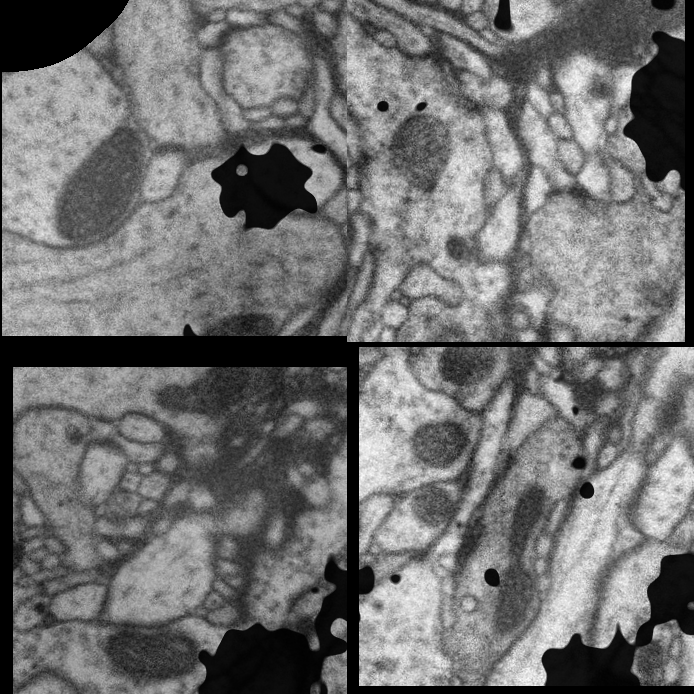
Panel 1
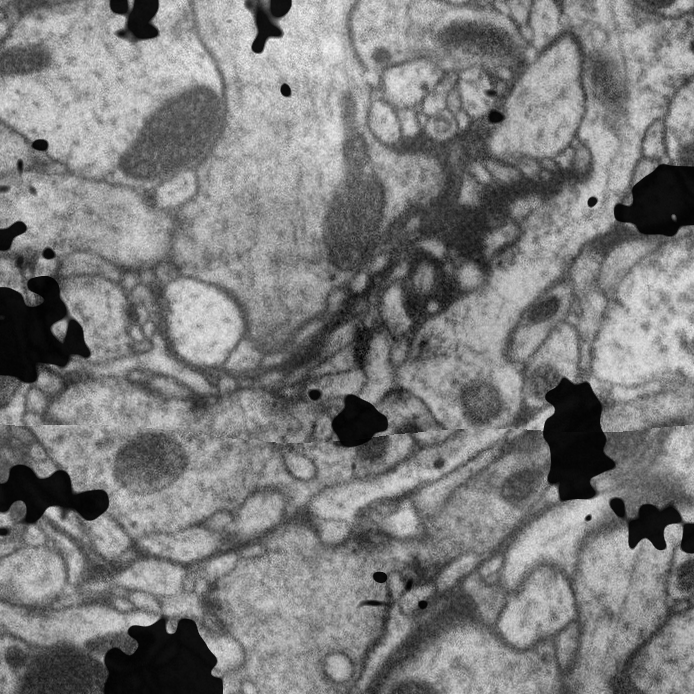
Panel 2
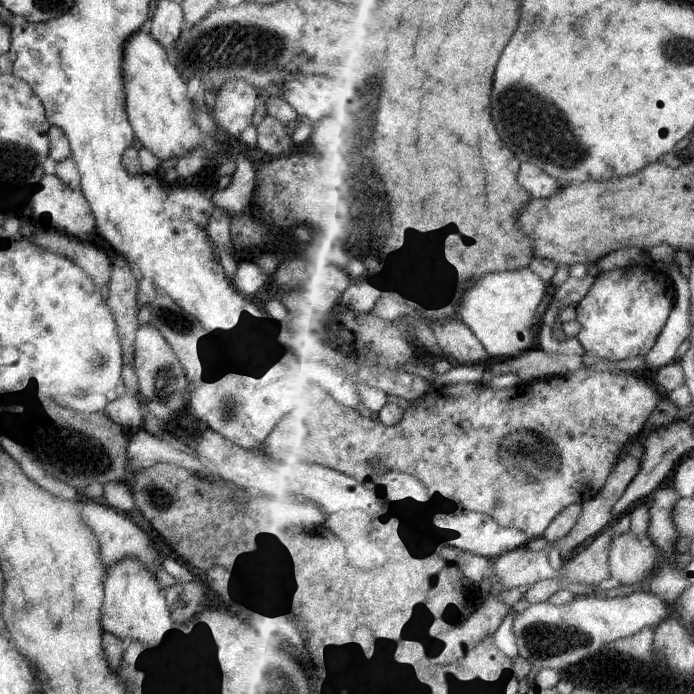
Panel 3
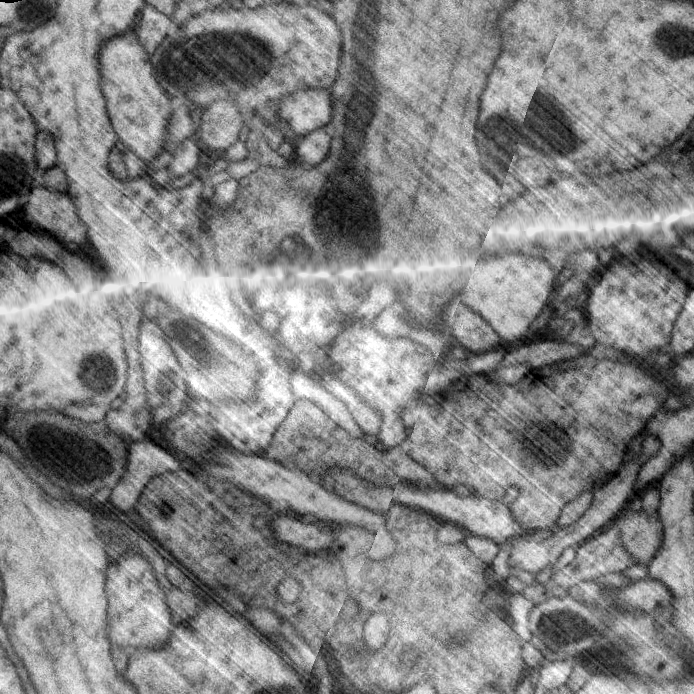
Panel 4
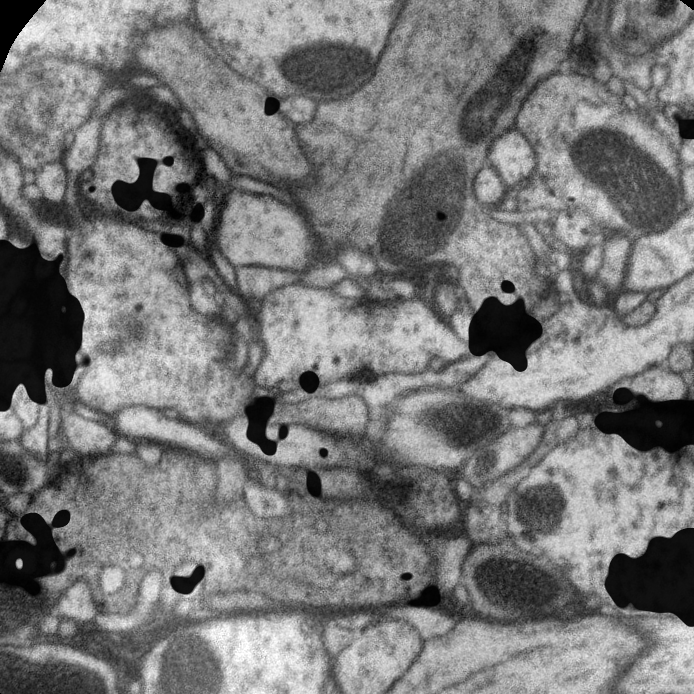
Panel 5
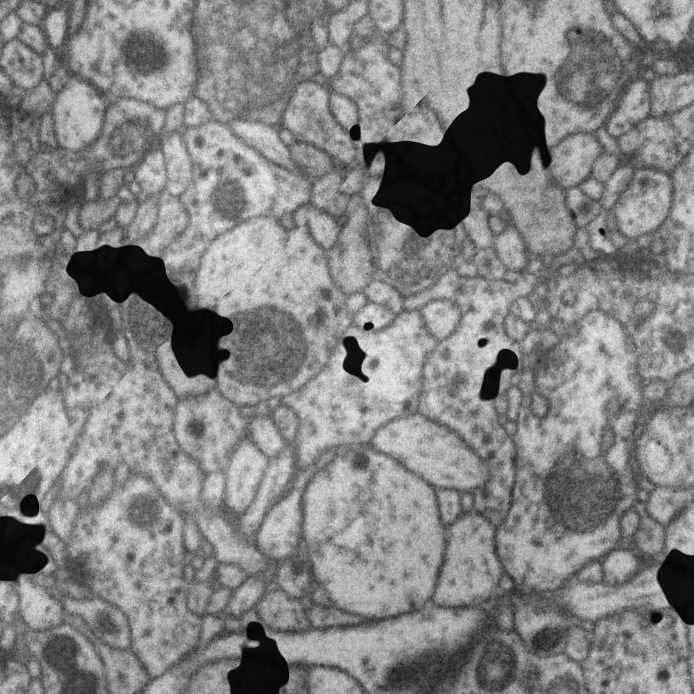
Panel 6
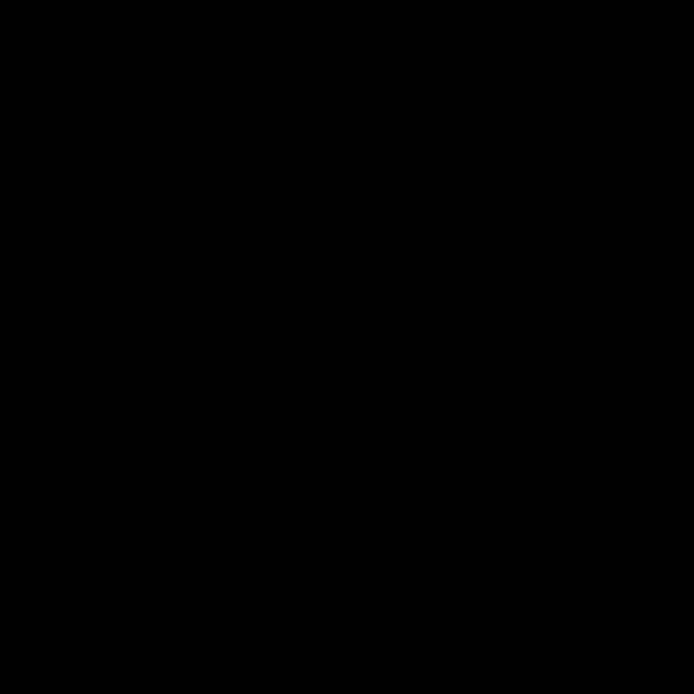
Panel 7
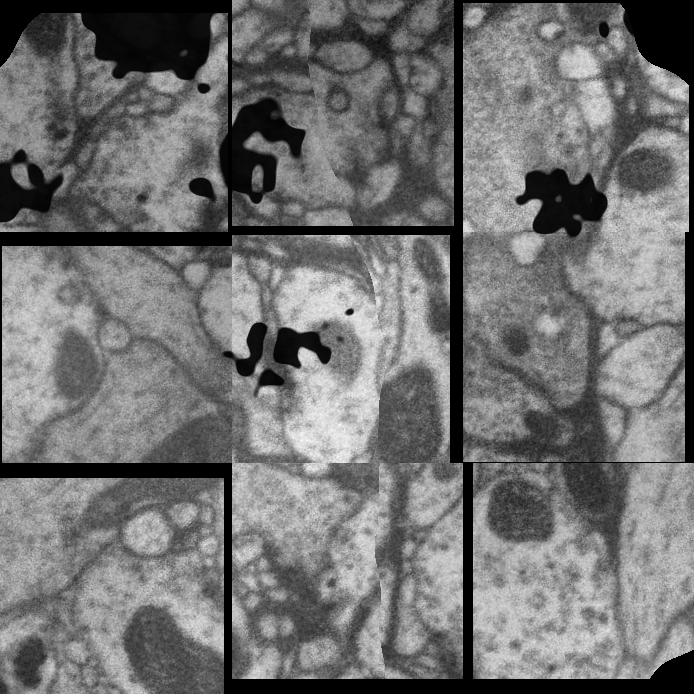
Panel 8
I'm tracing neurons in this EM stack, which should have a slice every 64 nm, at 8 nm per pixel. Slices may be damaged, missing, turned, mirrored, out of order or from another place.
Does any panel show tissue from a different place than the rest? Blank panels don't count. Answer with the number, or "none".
6

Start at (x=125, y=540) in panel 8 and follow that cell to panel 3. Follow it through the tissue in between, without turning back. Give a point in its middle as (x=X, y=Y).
(x=312, y=96)

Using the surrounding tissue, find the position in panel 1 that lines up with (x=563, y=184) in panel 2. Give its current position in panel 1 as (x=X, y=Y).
(x=236, y=591)

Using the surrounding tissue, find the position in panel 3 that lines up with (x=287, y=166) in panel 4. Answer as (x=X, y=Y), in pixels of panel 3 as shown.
(x=302, y=155)

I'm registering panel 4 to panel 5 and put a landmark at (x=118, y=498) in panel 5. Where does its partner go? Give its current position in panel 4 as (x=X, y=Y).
(x=453, y=587)

